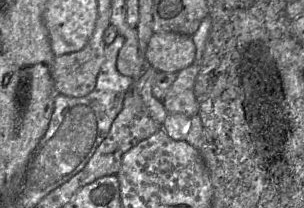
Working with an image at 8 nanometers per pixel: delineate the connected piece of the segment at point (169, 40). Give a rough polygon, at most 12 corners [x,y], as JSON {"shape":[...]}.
{"shape":[[154,33],[145,61],[178,73],[197,62],[188,35]]}

